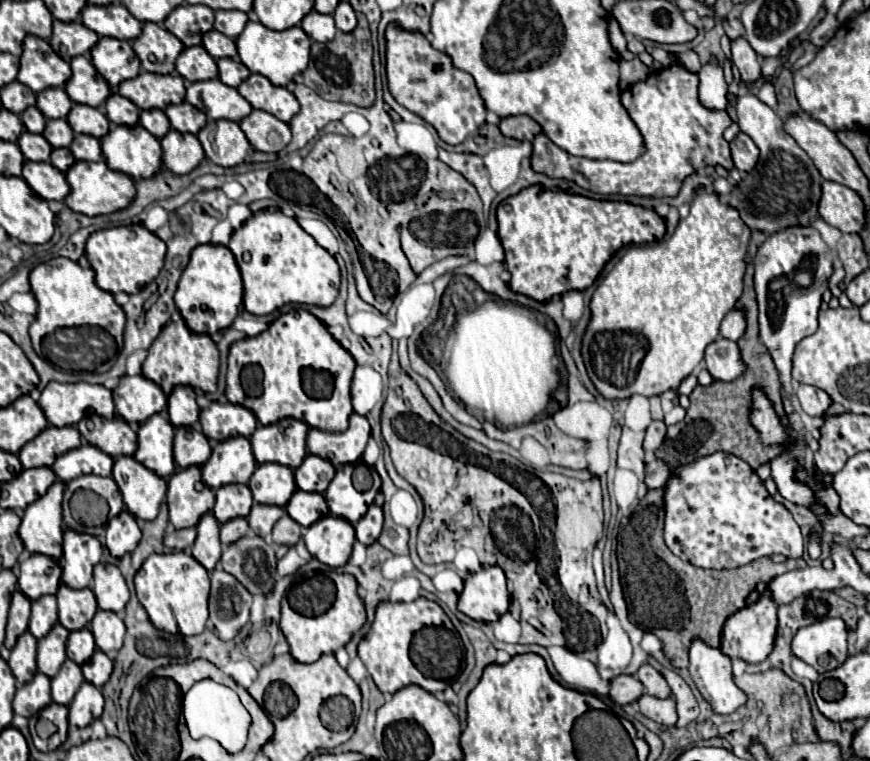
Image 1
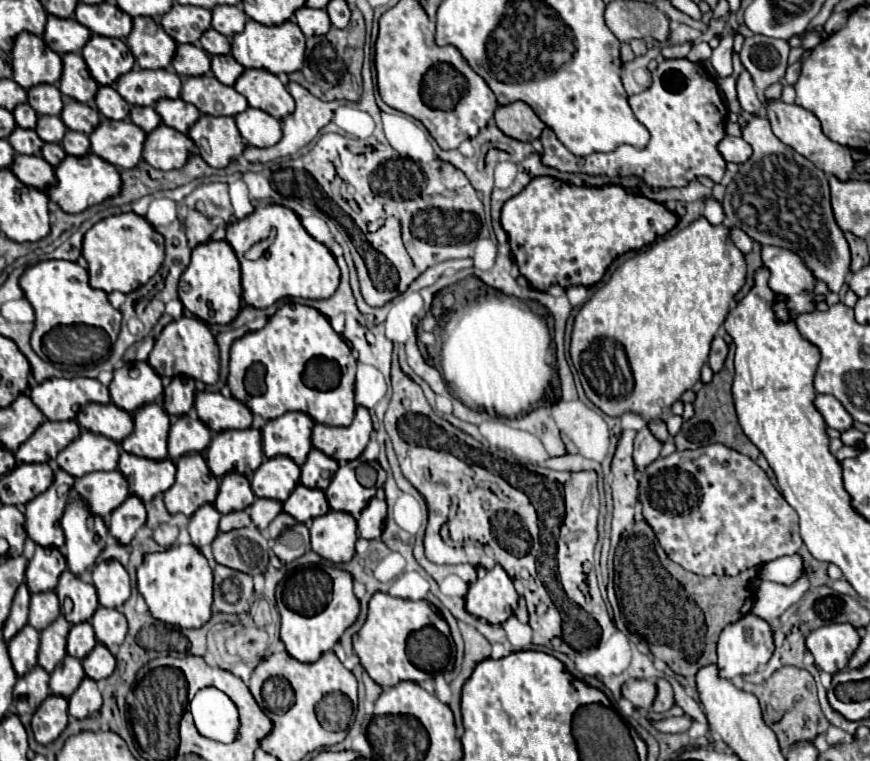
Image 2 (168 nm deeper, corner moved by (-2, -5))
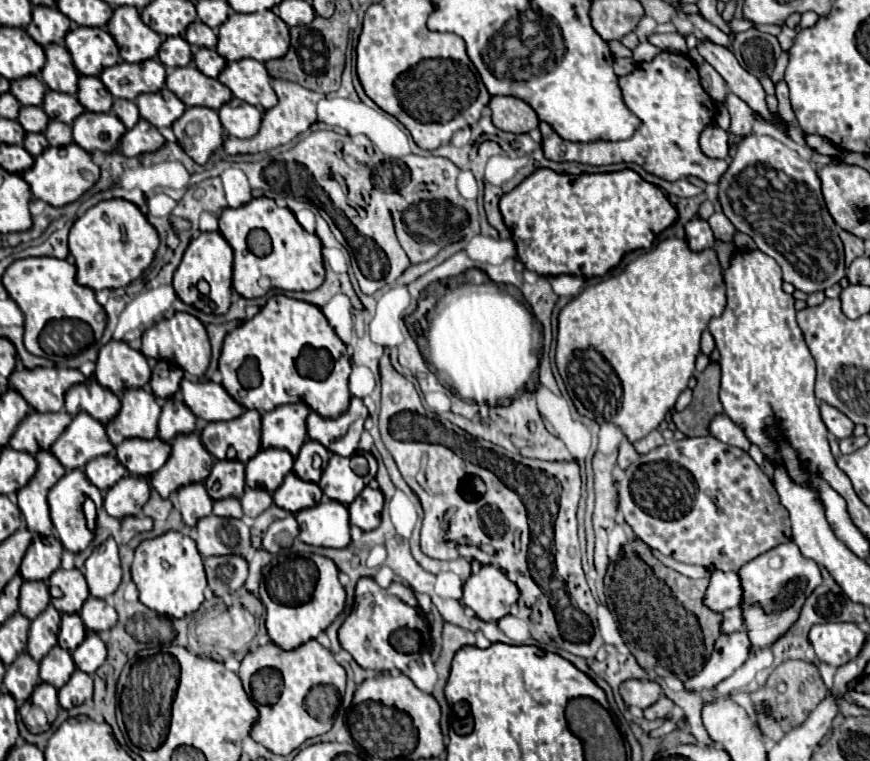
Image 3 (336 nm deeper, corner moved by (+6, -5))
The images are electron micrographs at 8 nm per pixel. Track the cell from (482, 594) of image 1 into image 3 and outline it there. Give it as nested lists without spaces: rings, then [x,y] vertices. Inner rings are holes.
[[[491,564],[483,566],[477,574],[471,574],[463,584],[463,590],[465,606],[469,606],[481,620],[493,622],[509,614],[511,606],[519,598],[517,586]]]

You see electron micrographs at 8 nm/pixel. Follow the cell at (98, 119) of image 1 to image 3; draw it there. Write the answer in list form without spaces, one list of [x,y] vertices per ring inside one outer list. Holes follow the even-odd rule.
[[[47,90],[43,110],[51,120],[59,120],[65,124],[73,124],[73,120],[85,112],[83,106],[79,106],[79,100],[75,96],[53,92],[53,90]]]

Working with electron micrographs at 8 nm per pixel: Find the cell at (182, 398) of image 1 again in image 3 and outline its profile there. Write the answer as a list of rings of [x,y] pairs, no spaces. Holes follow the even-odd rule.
[[[157,362],[157,366],[153,368],[153,376],[151,376],[151,390],[157,398],[173,398],[179,390],[179,384],[183,380],[183,370],[177,370],[179,366],[171,364],[171,362]]]

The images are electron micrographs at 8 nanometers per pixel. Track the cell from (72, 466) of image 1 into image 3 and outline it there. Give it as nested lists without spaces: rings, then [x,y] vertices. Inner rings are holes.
[[[81,412],[73,416],[73,422],[51,446],[51,452],[65,470],[77,470],[85,468],[91,458],[111,454],[113,446],[107,438],[105,426],[89,414]]]

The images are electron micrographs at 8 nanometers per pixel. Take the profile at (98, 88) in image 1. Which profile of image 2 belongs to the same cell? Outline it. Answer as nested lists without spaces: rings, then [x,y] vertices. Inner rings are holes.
[[[69,52],[63,56],[63,72],[59,80],[61,94],[91,104],[95,98],[95,90],[99,90],[99,84],[91,78],[87,64],[83,62],[83,56],[77,52]]]

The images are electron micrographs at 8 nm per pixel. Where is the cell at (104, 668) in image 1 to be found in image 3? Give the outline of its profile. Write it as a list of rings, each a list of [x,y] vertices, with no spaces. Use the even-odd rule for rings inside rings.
[[[87,634],[87,638],[73,652],[77,668],[87,674],[93,674],[105,662],[105,658],[107,658],[107,648],[97,634]]]

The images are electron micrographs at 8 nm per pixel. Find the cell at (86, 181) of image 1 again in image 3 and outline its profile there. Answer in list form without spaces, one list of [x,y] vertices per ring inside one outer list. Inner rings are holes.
[[[69,144],[65,148],[47,148],[35,158],[33,168],[23,172],[23,180],[29,184],[35,198],[51,206],[65,206],[79,200],[89,188],[95,186],[95,182],[99,180],[99,166],[77,144]]]

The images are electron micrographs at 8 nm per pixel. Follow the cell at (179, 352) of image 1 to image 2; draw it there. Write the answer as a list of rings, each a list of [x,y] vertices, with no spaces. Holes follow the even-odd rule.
[[[183,316],[179,320],[169,322],[155,338],[155,346],[147,362],[157,370],[159,376],[165,378],[183,374],[193,380],[201,380],[203,384],[215,384],[219,378],[219,348],[215,336],[211,334],[209,326],[195,316]]]

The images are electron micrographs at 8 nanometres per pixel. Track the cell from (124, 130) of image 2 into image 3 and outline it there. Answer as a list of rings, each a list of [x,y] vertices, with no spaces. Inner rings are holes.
[[[83,112],[73,124],[73,142],[79,144],[85,152],[103,152],[111,154],[119,148],[121,136],[127,132],[123,122],[109,114],[91,114]]]

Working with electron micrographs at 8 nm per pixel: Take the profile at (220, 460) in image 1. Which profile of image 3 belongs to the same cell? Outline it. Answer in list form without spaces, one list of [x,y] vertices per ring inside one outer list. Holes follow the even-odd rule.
[[[245,410],[229,422],[209,422],[201,432],[201,442],[217,460],[227,458],[227,450],[235,450],[239,462],[249,462],[261,450],[261,416],[257,410]]]

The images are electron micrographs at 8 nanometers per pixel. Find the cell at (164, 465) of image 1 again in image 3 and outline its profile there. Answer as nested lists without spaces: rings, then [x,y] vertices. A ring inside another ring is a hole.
[[[131,388],[121,396],[119,414],[105,426],[107,436],[113,446],[119,446],[127,438],[153,440],[157,438],[157,422],[159,422],[161,406],[153,392]]]

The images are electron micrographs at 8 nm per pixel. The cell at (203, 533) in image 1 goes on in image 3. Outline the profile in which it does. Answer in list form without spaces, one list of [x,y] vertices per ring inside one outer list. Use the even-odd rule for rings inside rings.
[[[189,484],[183,486],[177,492],[177,498],[173,498],[177,502],[177,508],[183,516],[183,524],[189,528],[195,528],[199,518],[205,518],[211,514],[211,506],[213,500],[209,498],[207,490],[203,484]]]

